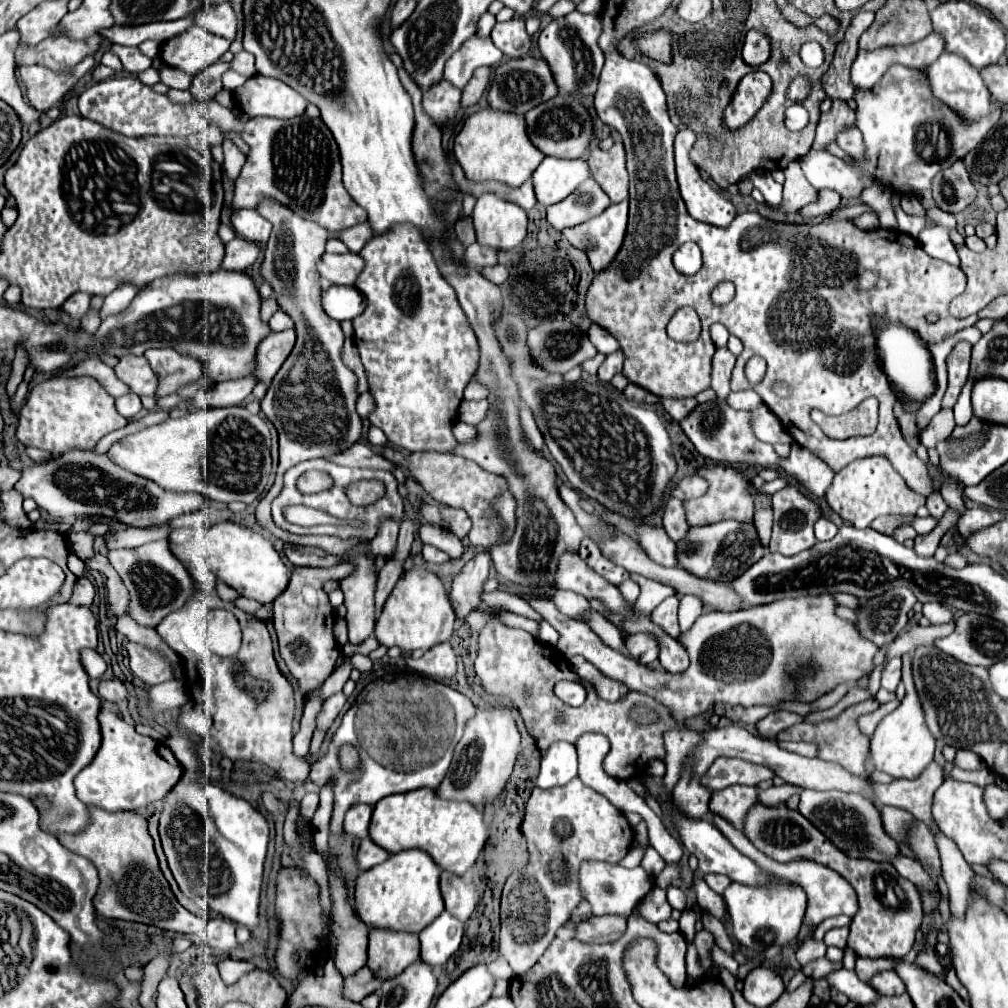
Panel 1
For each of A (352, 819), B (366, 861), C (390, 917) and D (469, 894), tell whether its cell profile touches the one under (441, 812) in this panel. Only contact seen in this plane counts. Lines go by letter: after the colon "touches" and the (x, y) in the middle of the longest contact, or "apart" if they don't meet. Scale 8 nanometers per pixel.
A: touches (369, 823)
B: touches (380, 845)
C: touches (422, 850)
D: touches (453, 872)

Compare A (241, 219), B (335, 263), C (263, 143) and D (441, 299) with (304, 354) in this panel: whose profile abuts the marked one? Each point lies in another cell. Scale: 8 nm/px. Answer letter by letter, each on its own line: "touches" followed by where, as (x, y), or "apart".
A: touches (266, 220)
B: touches (316, 265)
C: touches (305, 218)
D: touches (365, 244)

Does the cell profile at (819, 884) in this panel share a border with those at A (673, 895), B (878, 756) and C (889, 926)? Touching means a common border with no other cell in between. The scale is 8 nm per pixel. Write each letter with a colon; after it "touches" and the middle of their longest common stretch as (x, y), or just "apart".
A: apart
B: apart
C: touches (808, 861)

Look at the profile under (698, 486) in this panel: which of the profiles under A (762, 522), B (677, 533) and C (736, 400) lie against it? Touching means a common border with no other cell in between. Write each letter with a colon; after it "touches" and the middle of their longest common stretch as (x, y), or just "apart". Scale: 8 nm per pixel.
A: apart
B: touches (677, 498)
C: apart

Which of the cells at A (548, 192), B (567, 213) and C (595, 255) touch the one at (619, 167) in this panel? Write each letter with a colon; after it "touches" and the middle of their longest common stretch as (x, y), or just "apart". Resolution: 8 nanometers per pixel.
A: touches (589, 167)
B: touches (602, 189)
C: touches (620, 201)

